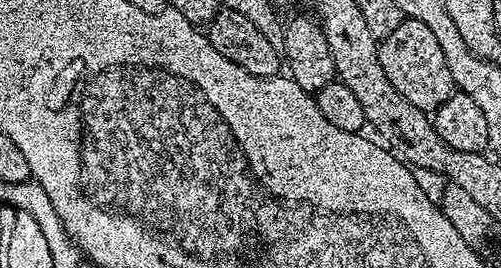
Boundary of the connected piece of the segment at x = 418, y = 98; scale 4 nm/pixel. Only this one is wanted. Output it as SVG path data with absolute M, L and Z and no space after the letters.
M410 19L402 24L395 34L380 41L379 51L381 65L391 86L395 86L395 90L399 90L399 94L407 98L411 106L420 108L426 114L433 114L453 99L455 85L445 51L439 44L439 38L435 38L435 34L431 34L423 22Z

